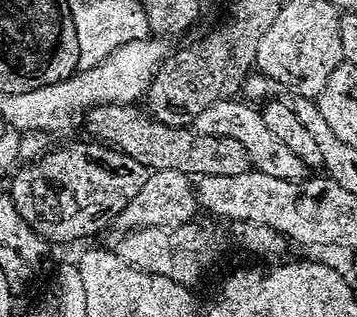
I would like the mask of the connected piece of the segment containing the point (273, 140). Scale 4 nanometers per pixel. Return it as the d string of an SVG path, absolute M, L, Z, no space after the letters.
M238 98L221 100L208 106L208 110L200 110L200 114L194 119L192 125L194 131L200 134L212 134L224 138L236 138L240 146L244 146L246 155L249 156L253 171L269 174L272 178L284 178L285 180L305 180L308 176L308 169L272 130L264 123L261 111L253 103L243 102Z

